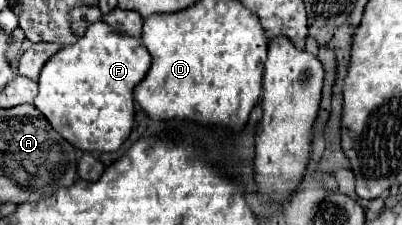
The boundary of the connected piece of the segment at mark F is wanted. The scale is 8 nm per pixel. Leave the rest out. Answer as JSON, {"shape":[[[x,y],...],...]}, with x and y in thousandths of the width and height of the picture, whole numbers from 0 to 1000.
{"shape":[[[241,93],[216,129],[216,147],[206,156],[206,173],[197,173],[197,191],[157,209],[112,280],[97,342],[97,422],[87,431],[82,467],[112,511],[122,556],[137,582],[147,582],[147,600],[182,653],[201,671],[246,671],[246,680],[291,671],[321,609],[331,556],[336,502],[331,396],[366,333],[371,289],[376,253],[346,173],[296,156],[261,93]]]}

